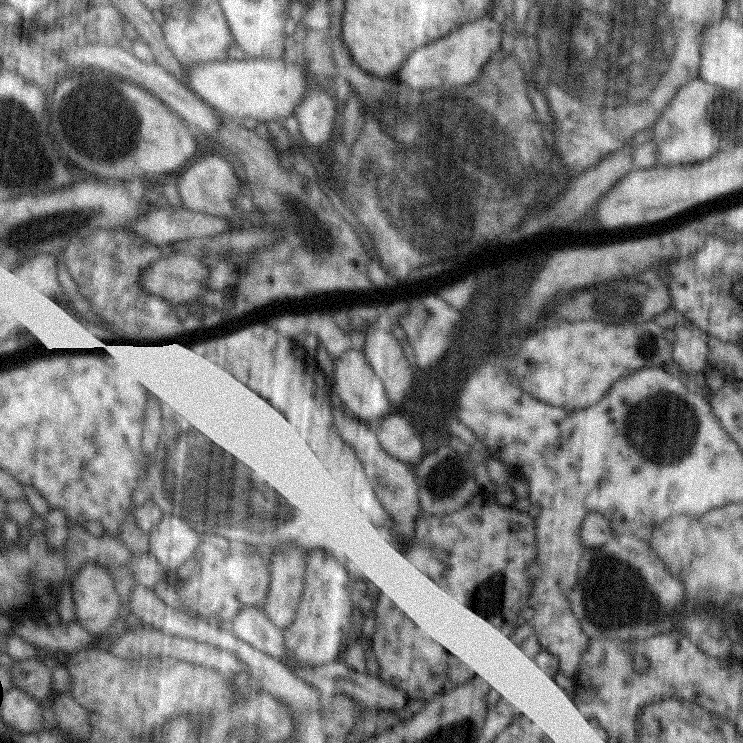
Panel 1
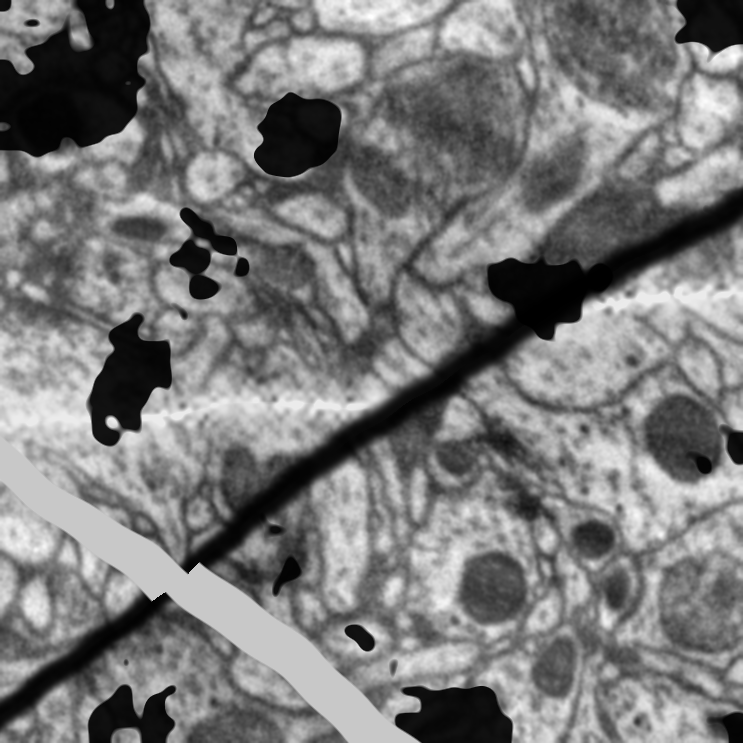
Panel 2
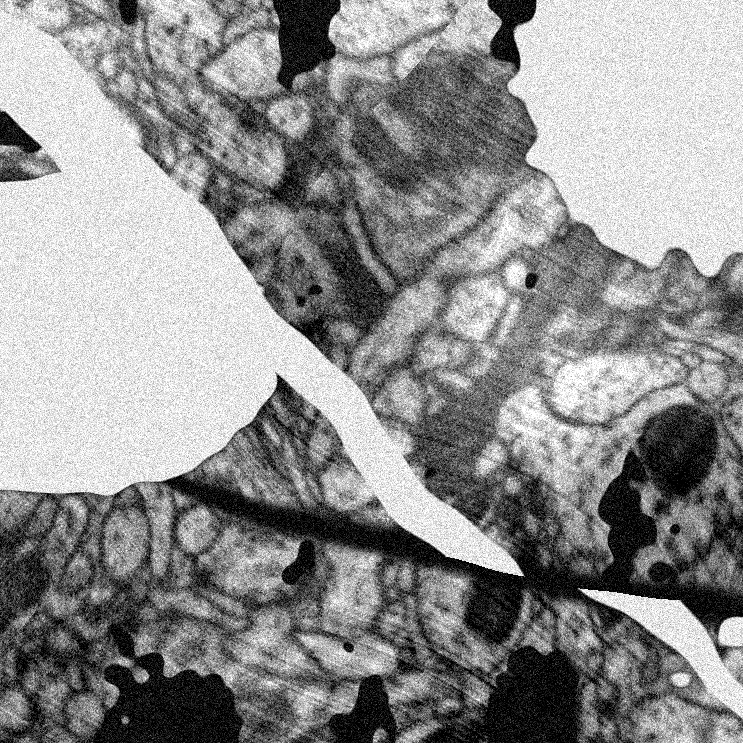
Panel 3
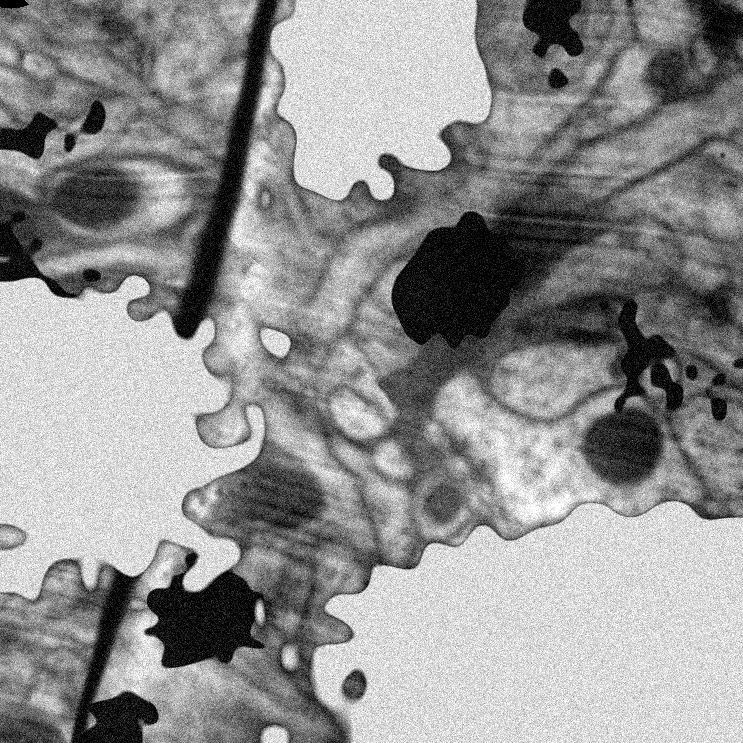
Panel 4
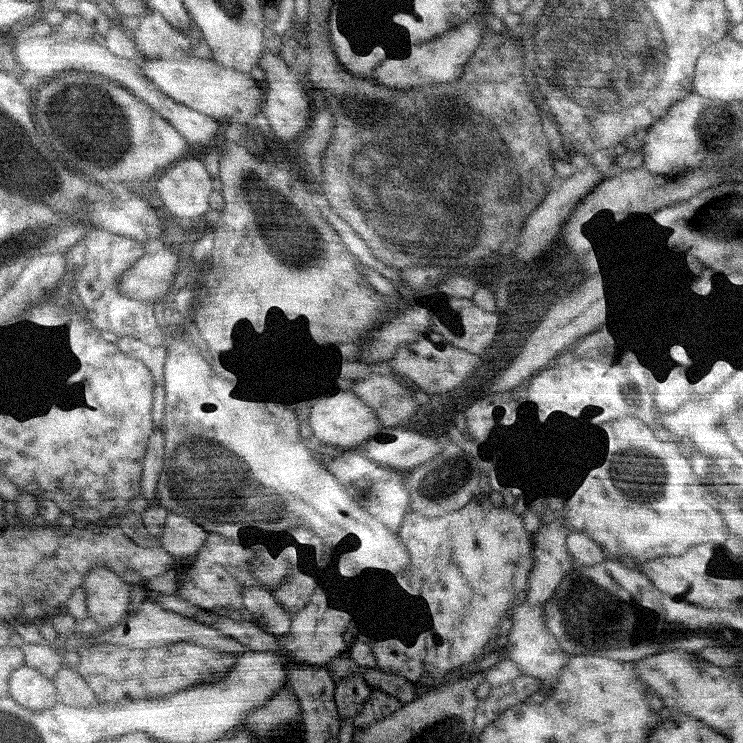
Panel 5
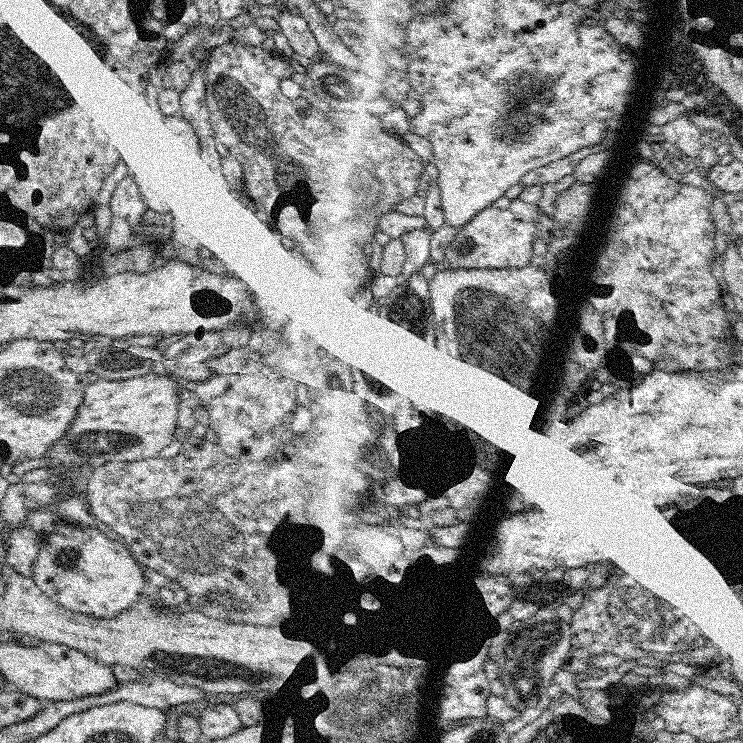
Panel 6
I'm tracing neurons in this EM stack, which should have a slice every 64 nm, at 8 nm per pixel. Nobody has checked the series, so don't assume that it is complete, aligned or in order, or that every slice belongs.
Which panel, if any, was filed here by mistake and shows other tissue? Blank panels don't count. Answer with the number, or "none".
6

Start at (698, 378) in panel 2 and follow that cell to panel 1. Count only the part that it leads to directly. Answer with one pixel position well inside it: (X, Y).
(691, 353)

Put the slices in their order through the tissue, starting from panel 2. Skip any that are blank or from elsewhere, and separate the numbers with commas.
2, 3, 4, 1, 5

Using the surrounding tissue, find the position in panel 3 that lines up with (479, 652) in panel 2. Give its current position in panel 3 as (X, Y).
(473, 681)

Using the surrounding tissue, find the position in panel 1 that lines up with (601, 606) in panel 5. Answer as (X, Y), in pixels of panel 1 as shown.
(612, 582)

